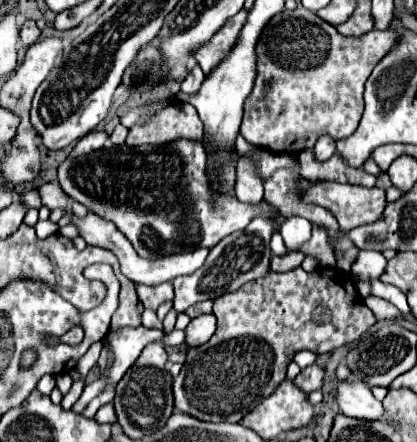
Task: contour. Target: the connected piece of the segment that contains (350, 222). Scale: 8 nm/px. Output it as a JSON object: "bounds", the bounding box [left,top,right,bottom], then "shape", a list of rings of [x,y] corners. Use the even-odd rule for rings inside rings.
{"bounds":[300,182,386,232],"shape":[[[316,182],[308,190],[300,194],[300,198],[306,204],[322,206],[334,214],[334,218],[340,224],[340,232],[350,232],[356,226],[362,226],[366,222],[372,222],[372,218],[380,218],[386,208],[386,194],[382,188],[364,188],[354,184],[338,184],[338,182]]]}

